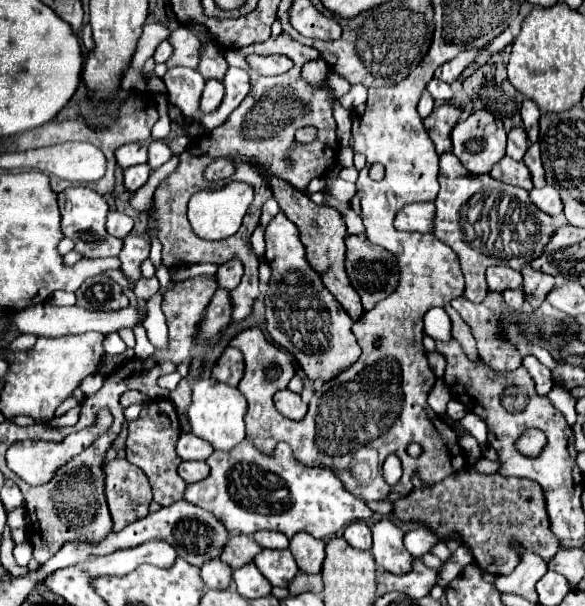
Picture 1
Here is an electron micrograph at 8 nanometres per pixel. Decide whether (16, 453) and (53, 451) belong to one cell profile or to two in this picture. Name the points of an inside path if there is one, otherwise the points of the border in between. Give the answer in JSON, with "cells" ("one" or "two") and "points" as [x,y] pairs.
{"cells":"one","points":[[54,453]]}

